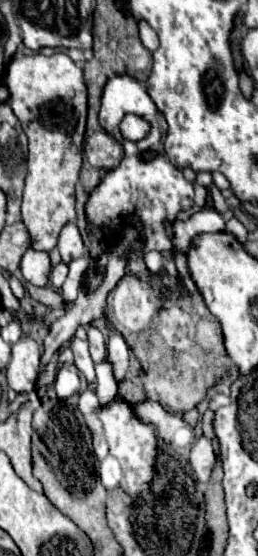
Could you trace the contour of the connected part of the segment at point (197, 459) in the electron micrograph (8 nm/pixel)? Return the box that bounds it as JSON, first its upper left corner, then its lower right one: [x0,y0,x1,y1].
[190,437,216,483]

